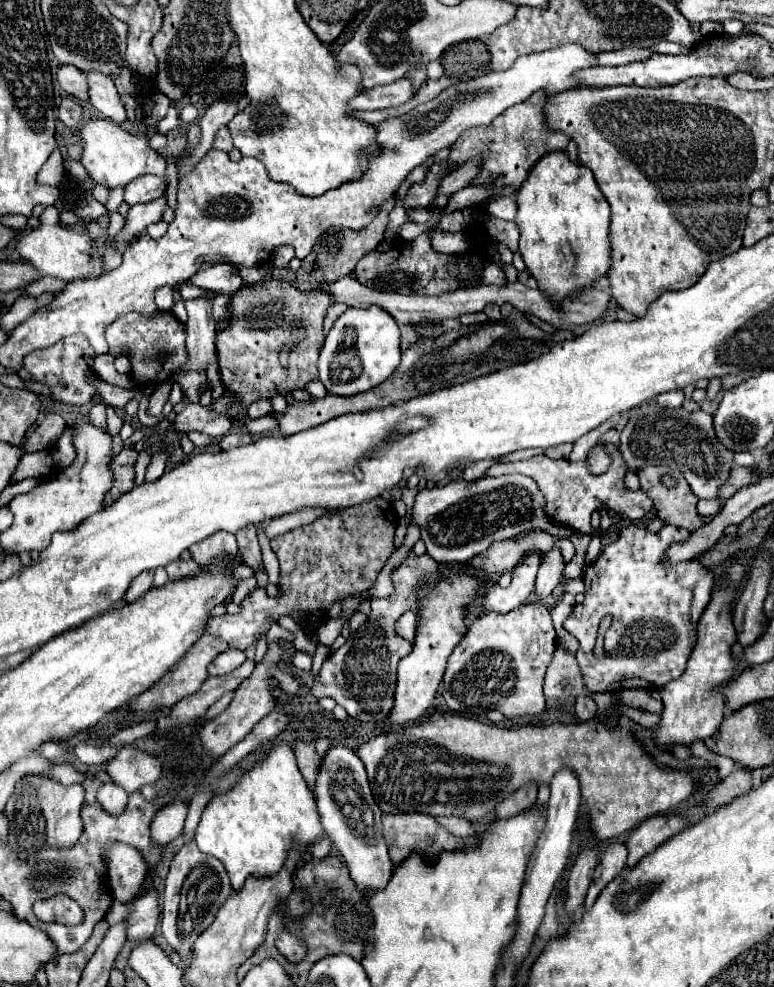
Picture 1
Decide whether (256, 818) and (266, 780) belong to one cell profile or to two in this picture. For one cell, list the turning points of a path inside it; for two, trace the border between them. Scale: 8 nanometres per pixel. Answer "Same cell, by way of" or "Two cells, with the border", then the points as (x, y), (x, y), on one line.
Same cell, by way of (257, 799)

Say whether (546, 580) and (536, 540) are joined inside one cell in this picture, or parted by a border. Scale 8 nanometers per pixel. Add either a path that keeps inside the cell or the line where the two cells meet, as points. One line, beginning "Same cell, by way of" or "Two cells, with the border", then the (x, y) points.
Two cells, with the border (543, 555), (548, 553), (550, 551), (550, 548), (558, 547), (562, 551), (566, 563)

